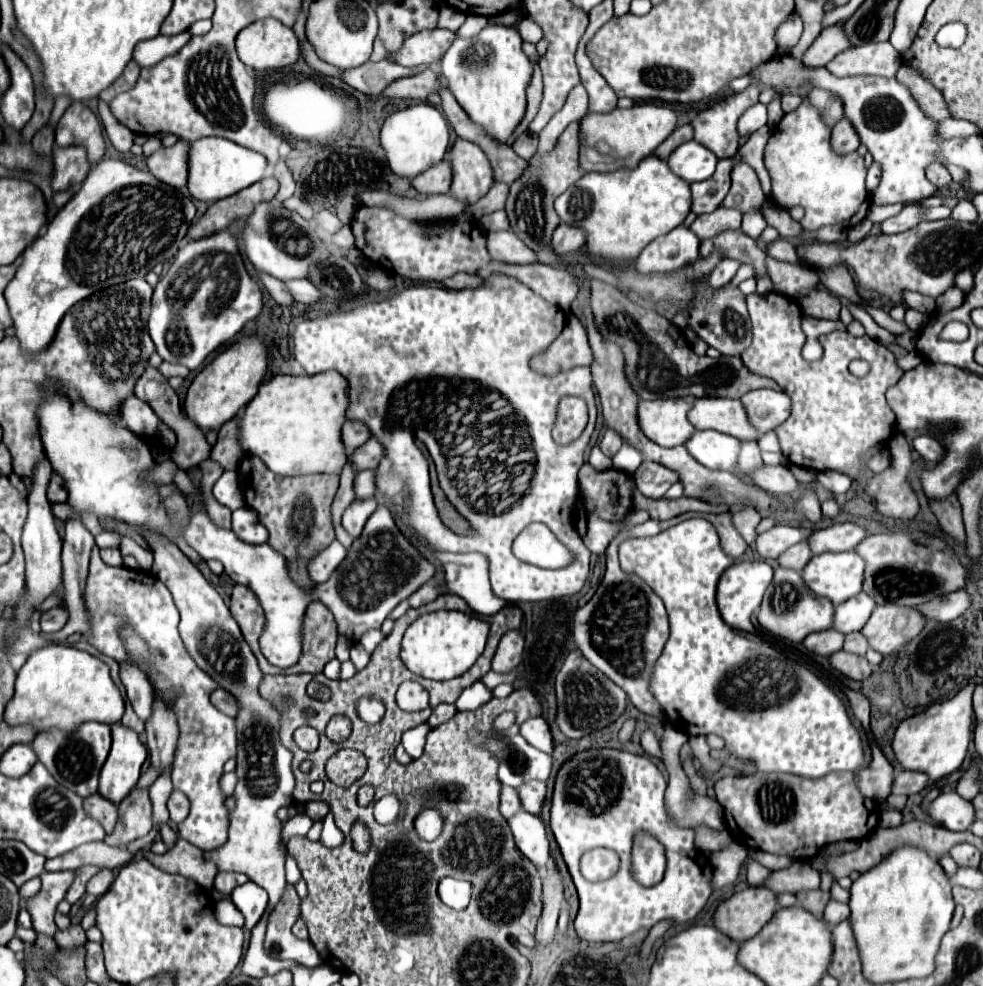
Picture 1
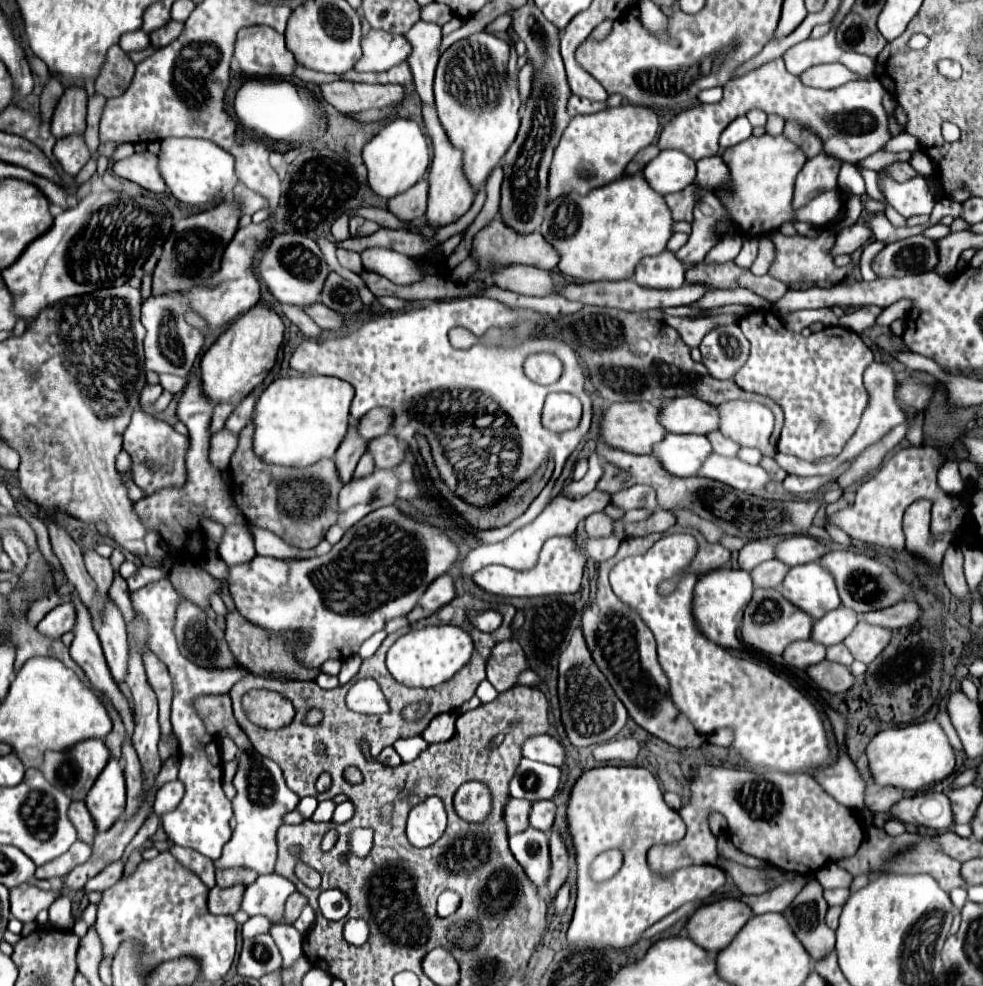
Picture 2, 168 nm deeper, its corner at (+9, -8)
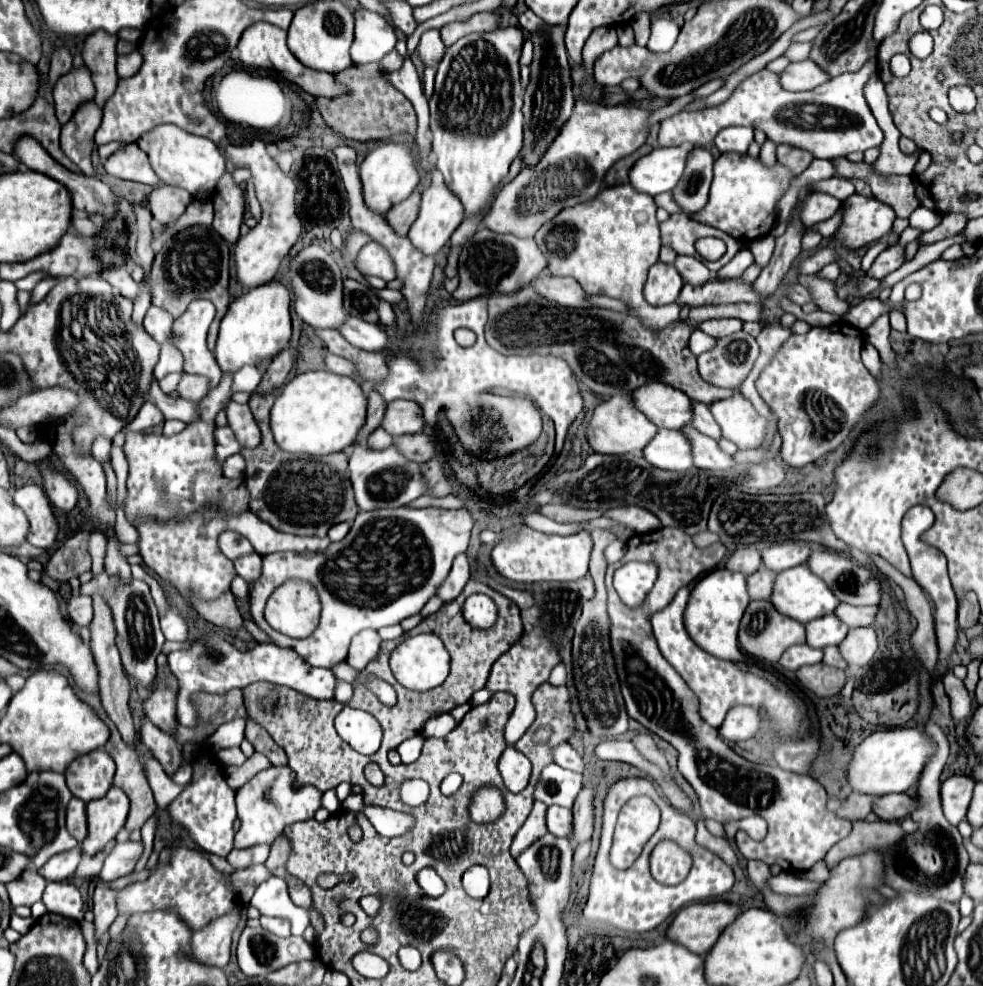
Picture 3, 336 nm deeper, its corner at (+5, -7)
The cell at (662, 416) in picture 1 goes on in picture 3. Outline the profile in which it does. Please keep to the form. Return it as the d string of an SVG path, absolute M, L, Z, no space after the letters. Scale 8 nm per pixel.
M615 395L607 401L603 401L595 411L589 421L587 429L587 439L589 445L597 453L609 453L609 455L623 455L623 453L633 453L633 451L643 451L651 437L655 437L659 429L635 407L635 401L627 395Z

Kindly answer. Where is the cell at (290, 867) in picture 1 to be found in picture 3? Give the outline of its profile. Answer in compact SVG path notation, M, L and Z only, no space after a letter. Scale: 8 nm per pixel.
M273 875L267 881L263 881L257 887L257 891L255 891L253 899L251 899L251 905L257 907L261 911L261 915L287 919L291 923L291 933L297 935L297 937L303 937L303 931L309 925L307 911L297 907L289 899L287 881L283 877Z

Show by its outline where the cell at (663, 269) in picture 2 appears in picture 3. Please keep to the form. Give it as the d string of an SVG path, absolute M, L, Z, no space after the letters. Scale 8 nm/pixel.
M657 261L649 269L643 295L651 305L669 305L677 299L681 287L683 287L683 277L675 269L675 265Z

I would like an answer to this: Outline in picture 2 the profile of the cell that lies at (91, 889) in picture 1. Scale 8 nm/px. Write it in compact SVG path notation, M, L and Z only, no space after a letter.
M123 860L111 862L107 868L103 868L97 876L93 876L87 884L85 884L85 892L103 892L107 888L111 888L115 882L119 882L123 876Z

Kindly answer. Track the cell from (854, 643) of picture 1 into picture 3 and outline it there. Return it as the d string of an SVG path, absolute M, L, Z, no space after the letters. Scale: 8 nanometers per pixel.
M825 647L825 657L823 657L823 663L825 665L831 665L831 667L839 667L839 669L845 669L847 667L847 661L843 661L843 655L839 653L839 647Z

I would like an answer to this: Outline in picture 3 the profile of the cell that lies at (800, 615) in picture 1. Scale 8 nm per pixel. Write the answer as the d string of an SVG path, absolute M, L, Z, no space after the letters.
M751 601L743 619L741 619L739 643L749 655L753 655L761 661L767 661L767 663L777 663L787 647L797 645L797 643L805 643L805 625L787 617L787 615L781 615L771 605L771 601Z

